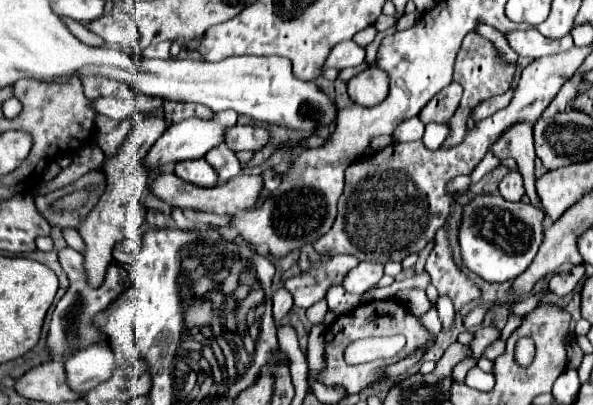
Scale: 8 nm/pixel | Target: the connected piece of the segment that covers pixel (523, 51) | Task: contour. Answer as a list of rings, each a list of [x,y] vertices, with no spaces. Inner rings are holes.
[[[528,30],[528,32],[508,32],[504,34],[504,38],[518,56],[528,56],[528,58],[560,54],[572,48],[570,34],[560,40],[552,40],[552,38],[544,38],[538,30]]]

